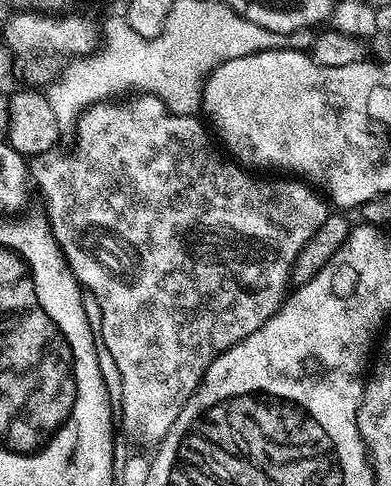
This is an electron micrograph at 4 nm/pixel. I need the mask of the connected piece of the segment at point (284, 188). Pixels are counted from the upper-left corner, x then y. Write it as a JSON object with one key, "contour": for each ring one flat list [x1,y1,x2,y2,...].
{"contour":[[140,95,135,99,102,101,87,109,79,119,76,130,78,146,75,147,74,153,58,153,59,151,41,153,28,165,28,173,33,184,35,181,42,192,42,201,46,204,44,216,50,222,52,235,62,249,66,262,70,264,74,278,89,296,90,293,94,296,93,304,102,316,101,333,104,335,104,343,108,347,108,352,112,354,112,360,116,362,116,368,120,370,123,403,121,424,127,425,136,436,143,437,151,443,157,443,168,435,184,403,188,403,188,399,198,389,206,368,221,353,228,351,248,335,252,335,252,331,264,327,266,320,279,309,288,293,286,285,288,286,290,281,290,266,300,255,304,243,308,243,308,239,312,239,312,235,320,231,320,223,324,223,328,216,327,202,321,196,318,198,314,194,317,192,307,182,301,179,258,182,250,174,253,172,247,171,229,156,221,157,218,154,219,146,217,144,214,146,210,142,211,134,207,126,201,120,198,122,198,119,194,115,169,112,158,97,149,95]]}

